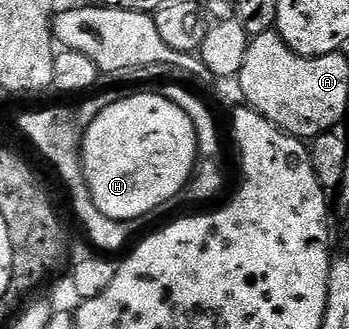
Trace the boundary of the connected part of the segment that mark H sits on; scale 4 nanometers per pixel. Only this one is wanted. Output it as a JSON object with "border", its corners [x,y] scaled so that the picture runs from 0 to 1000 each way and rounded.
{"border":[[[467,283],[378,286],[370,298],[344,298],[335,310],[312,307],[298,337],[241,401],[241,438],[229,450],[229,489],[241,508],[241,544],[252,550],[258,596],[307,663],[341,675],[390,675],[421,650],[444,644],[456,626],[479,620],[490,602],[516,590],[527,562],[542,562],[562,514],[567,426],[544,353],[510,328]]]}

